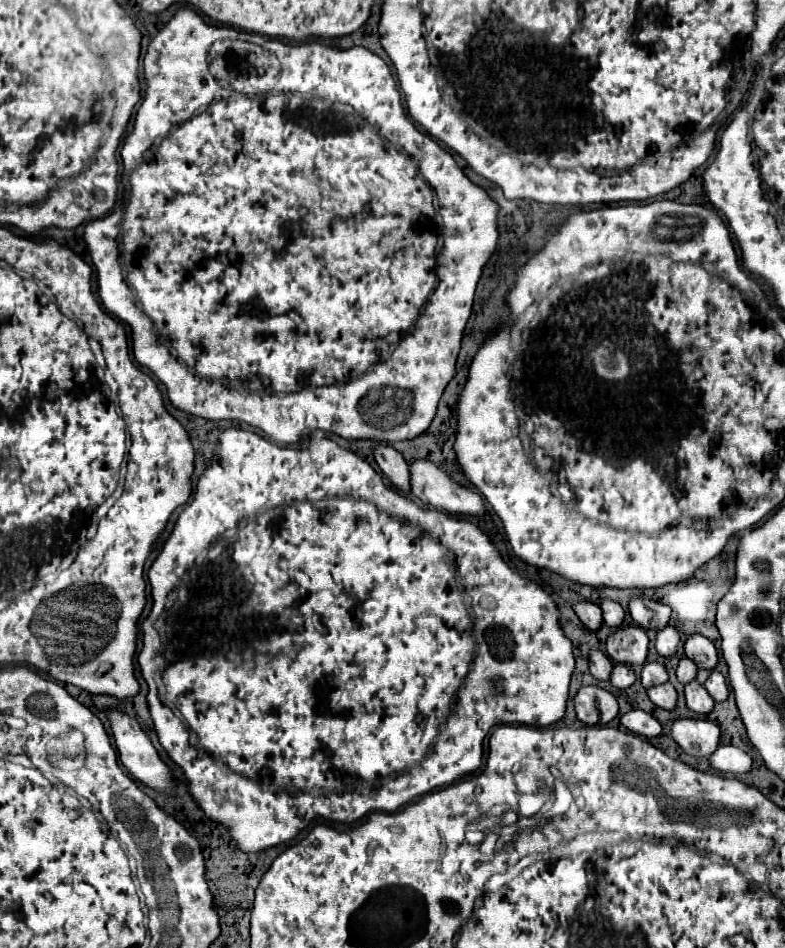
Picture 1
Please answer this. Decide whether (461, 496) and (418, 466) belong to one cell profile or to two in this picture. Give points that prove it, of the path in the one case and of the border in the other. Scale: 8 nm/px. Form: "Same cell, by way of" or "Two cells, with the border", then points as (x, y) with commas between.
Same cell, by way of (461, 494)

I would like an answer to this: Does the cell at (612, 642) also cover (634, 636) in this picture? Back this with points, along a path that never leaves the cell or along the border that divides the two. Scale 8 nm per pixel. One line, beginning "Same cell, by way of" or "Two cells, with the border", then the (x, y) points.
Same cell, by way of (617, 637)

